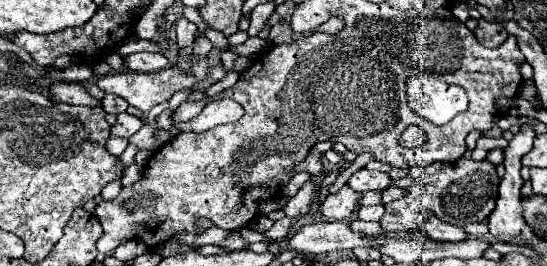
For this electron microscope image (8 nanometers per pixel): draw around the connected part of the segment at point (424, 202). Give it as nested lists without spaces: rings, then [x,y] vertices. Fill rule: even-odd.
[[[462,156],[456,162],[434,162],[426,167],[424,176],[406,188],[406,194],[386,204],[386,214],[380,220],[382,230],[418,230],[426,222],[428,214],[436,214],[442,222],[464,226],[466,222],[482,222],[490,216],[496,206],[500,178],[496,166],[488,160],[472,160]],[[480,192],[480,194],[478,194]]]

